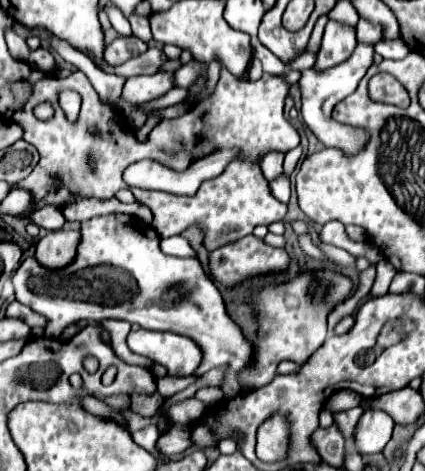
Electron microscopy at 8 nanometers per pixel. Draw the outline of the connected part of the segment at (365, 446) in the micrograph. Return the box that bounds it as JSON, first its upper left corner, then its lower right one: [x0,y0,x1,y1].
[356,409,392,455]

